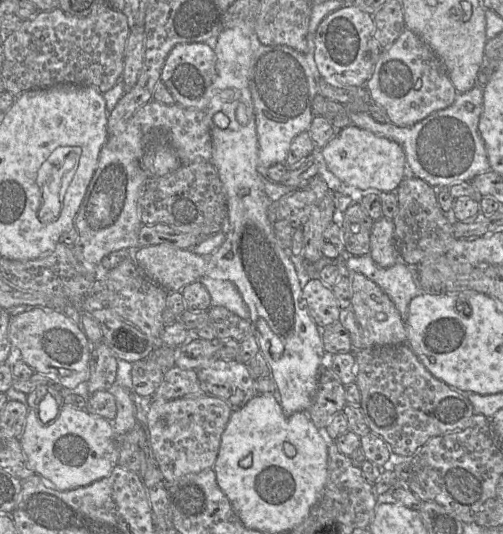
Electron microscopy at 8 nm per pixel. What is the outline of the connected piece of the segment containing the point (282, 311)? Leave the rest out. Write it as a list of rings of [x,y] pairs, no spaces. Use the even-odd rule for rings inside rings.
[[[239,27],[224,28],[218,35],[213,50],[216,56],[215,77],[213,80],[213,95],[206,108],[206,113],[209,117],[209,127],[212,137],[211,162],[213,163],[213,165],[215,166],[218,172],[226,196],[227,228],[226,228],[225,240],[223,244],[218,248],[218,252],[215,252],[211,255],[200,256],[195,254],[192,250],[176,248],[169,244],[158,244],[152,246],[139,247],[133,250],[133,260],[147,275],[147,277],[149,277],[152,281],[163,287],[167,292],[181,291],[186,285],[193,283],[195,281],[199,281],[199,279],[203,276],[209,276],[212,278],[225,279],[230,281],[237,288],[245,305],[249,310],[249,321],[252,326],[252,334],[255,336],[257,340],[259,351],[262,353],[262,355],[264,356],[266,362],[270,367],[270,377],[272,378],[275,384],[275,393],[277,394],[277,399],[282,407],[283,412],[286,415],[292,415],[293,413],[299,411],[308,412],[309,408],[313,404],[313,400],[317,391],[318,375],[319,375],[322,359],[325,353],[321,340],[321,332],[320,332],[320,328],[315,324],[312,317],[310,316],[306,302],[303,298],[303,294],[302,294],[303,289],[296,270],[295,259],[290,255],[288,250],[284,249],[280,245],[274,233],[273,225],[270,223],[268,219],[268,206],[270,202],[264,192],[264,182],[263,182],[263,180],[266,179],[265,177],[266,169],[261,169],[258,162],[258,136],[256,131],[255,117],[252,116],[249,119],[249,122],[246,124],[240,124],[236,118],[236,109],[239,103],[244,104],[243,95],[242,95],[243,88],[246,88],[251,94],[249,88],[249,71],[250,71],[252,57],[255,51],[257,50],[257,36],[255,33],[254,36],[248,36],[244,34]]]

